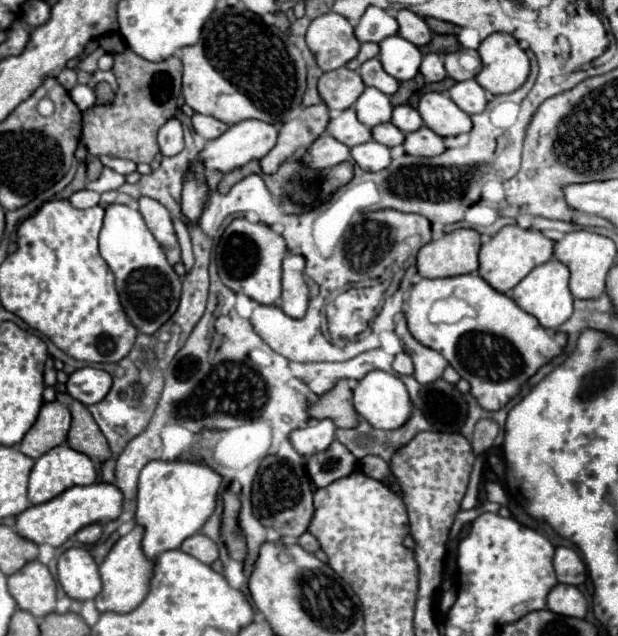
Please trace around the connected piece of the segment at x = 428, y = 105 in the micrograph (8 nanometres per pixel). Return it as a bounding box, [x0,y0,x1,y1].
[418,92,472,136]

